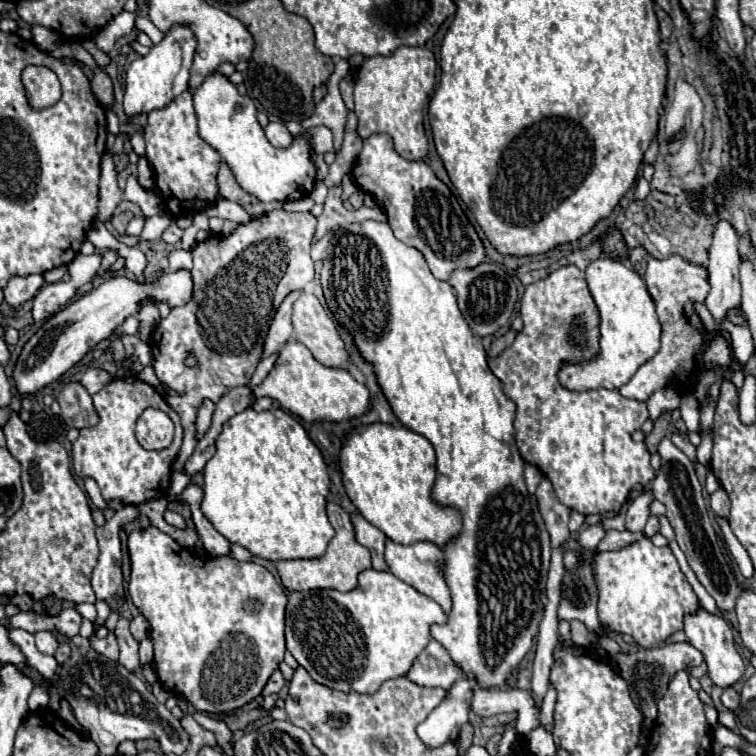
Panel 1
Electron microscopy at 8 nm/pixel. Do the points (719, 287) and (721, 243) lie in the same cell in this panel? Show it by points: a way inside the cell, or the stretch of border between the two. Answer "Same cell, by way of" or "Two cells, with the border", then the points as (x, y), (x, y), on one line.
Same cell, by way of (723, 265)

